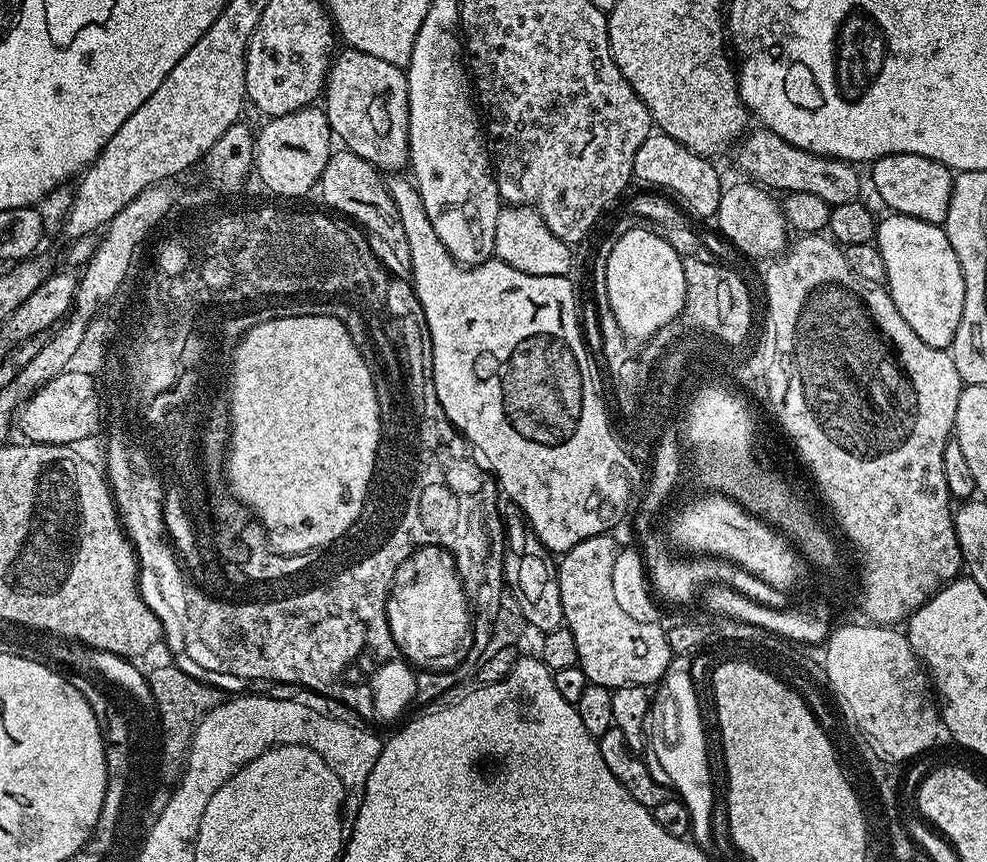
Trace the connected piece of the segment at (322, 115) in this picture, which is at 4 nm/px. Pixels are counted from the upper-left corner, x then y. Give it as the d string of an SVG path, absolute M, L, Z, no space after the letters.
M309 106L285 116L273 116L267 123L268 125L261 132L255 133L255 175L260 175L261 182L276 196L304 196L311 188L313 191L319 185L320 175L326 170L328 157L334 151L334 137L332 127L328 125L328 113L324 111L323 107Z

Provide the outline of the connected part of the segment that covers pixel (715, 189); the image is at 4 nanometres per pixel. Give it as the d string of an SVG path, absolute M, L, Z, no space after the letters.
M653 134L638 146L638 154L634 154L633 177L641 180L652 190L663 190L673 201L679 202L693 216L715 217L722 191L720 172L713 161L706 156L699 156L690 151L674 138L663 134Z

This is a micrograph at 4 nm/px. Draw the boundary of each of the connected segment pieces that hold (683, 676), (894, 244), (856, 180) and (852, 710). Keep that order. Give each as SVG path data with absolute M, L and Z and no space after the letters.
M673 655L668 673L658 682L650 713L650 748L652 744L652 752L660 763L659 771L661 773L664 771L668 775L667 783L674 792L676 787L675 795L688 807L692 819L691 835L695 843L708 846L708 843L714 839L711 826L714 787L710 770L707 769L707 750L704 741L706 723L699 717L693 663L691 655Z
M888 214L876 225L874 243L882 254L882 262L886 262L886 287L894 306L898 306L898 314L906 318L910 330L926 346L947 349L962 318L966 286L962 266L958 266L943 227L918 218Z
M754 128L734 148L736 164L748 175L745 177L749 181L780 194L814 194L814 198L822 198L822 202L829 206L845 204L861 195L860 176L856 173L859 172L857 165L849 164L847 160L831 160L829 156L815 156L812 152L778 138L778 134L774 134L771 128Z
M871 622L859 623L844 624L841 628L833 627L827 636L822 648L824 651L822 665L828 675L827 687L836 700L838 698L844 703L845 710L852 715L851 723L856 728L860 727L869 736L867 739L875 745L880 756L892 762L899 762L898 760L908 762L913 758L923 757L923 752L935 742L936 735L939 732L941 734L942 723L941 713L938 711L938 704L934 699L929 677L922 667L922 661L903 631Z

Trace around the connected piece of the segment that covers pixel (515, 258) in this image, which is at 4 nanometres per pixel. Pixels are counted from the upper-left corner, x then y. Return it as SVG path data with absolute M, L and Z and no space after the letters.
M504 206L498 214L498 226L494 230L495 259L535 276L568 276L572 268L573 249L562 242L546 226L535 208L527 206Z

